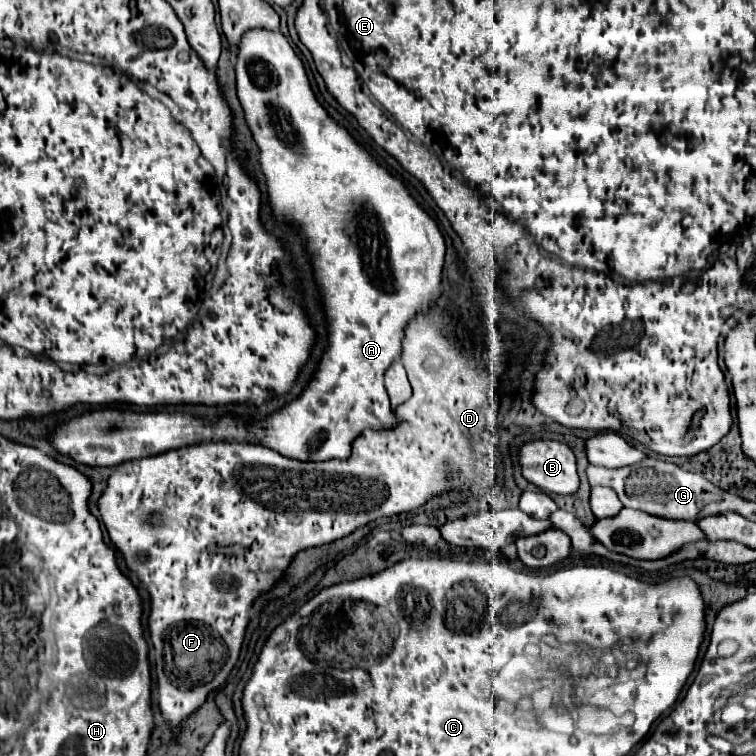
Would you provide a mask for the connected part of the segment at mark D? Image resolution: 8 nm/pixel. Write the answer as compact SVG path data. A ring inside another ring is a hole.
M433 304L429 310L415 314L403 332L401 362L413 388L413 396L395 410L403 424L397 426L397 430L365 430L361 438L353 442L351 458L313 464L293 462L291 458L281 458L281 454L261 446L211 442L129 460L113 468L105 480L103 494L97 500L99 520L103 520L111 544L123 556L127 568L145 584L151 596L147 624L155 648L157 706L163 720L171 726L171 740L179 738L183 722L205 702L207 694L227 680L239 658L255 598L273 590L277 582L283 580L295 554L345 538L373 520L411 512L427 504L431 498L467 490L475 480L481 480L483 474L477 472L483 472L483 468L489 470L485 472L485 484L489 488L495 484L495 462L491 460L489 466L483 464L475 444L481 438L493 436L491 428L499 414L497 390L491 386L489 376L477 376L475 360L469 360L465 328L459 326L459 320L453 314ZM149 510L163 510L161 514L165 514L165 522L161 522L161 526L149 526L149 522L145 522ZM189 620L205 622L225 638L225 644L229 646L229 662L225 662L221 674L217 674L209 686L177 690L177 686L169 686L169 680L165 680L163 638L173 622Z

